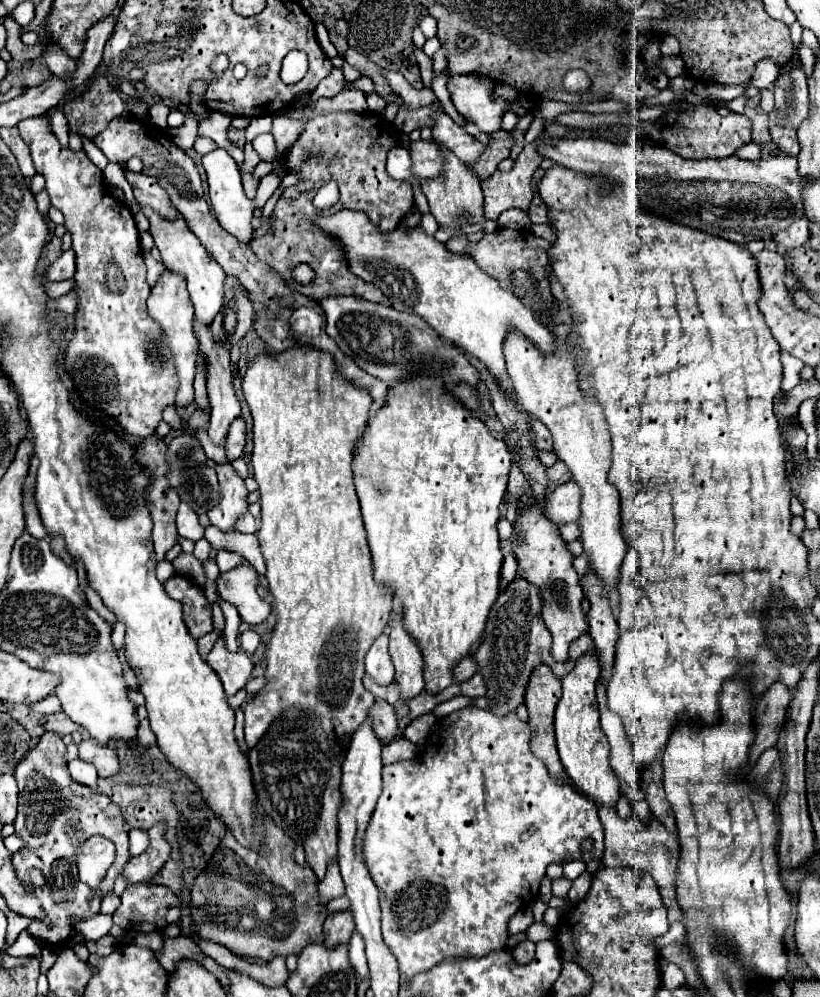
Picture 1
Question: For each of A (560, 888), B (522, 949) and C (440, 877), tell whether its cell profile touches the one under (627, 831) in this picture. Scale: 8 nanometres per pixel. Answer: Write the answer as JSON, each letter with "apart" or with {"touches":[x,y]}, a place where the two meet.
{"A":"apart","B":"apart","C":{"touches":[600,820]}}

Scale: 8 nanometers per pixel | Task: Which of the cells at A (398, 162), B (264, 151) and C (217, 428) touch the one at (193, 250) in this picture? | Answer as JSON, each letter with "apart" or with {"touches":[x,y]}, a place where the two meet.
{"A":"apart","B":"apart","C":{"touches":[201,322]}}

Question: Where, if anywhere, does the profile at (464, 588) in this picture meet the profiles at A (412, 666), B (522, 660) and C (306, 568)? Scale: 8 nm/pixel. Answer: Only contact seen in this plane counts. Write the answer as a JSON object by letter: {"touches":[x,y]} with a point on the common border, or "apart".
{"A":{"touches":[417,646]},"B":{"touches":[486,622]},"C":{"touches":[362,517]}}

